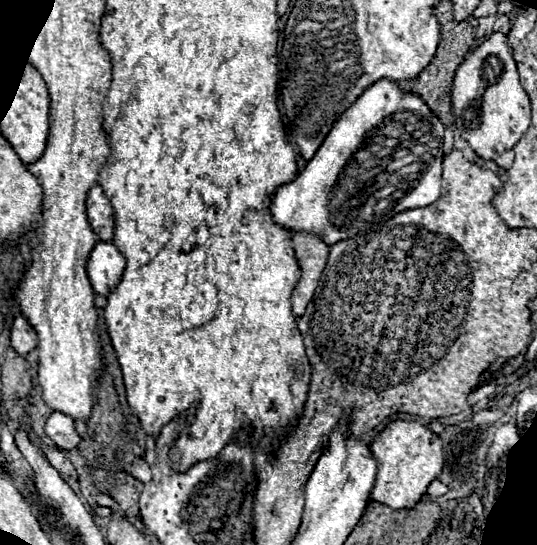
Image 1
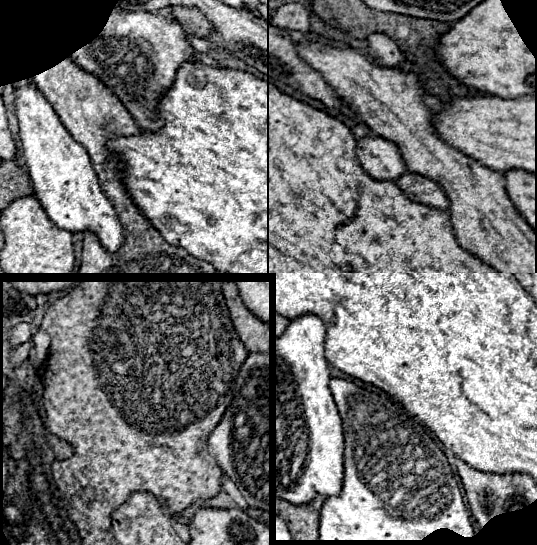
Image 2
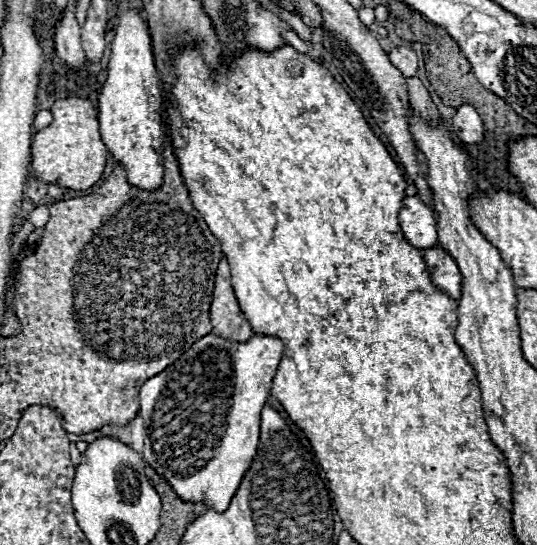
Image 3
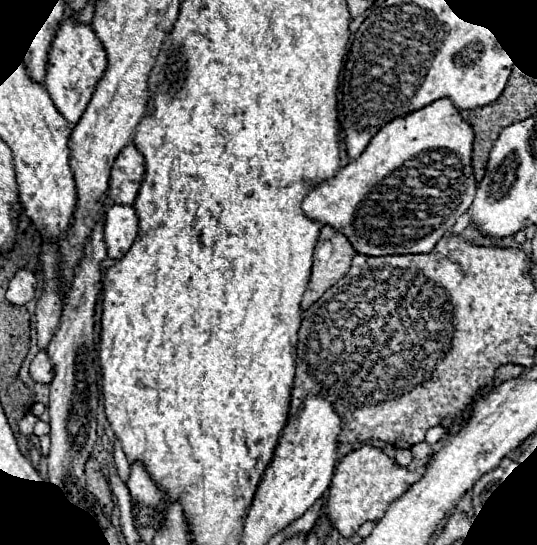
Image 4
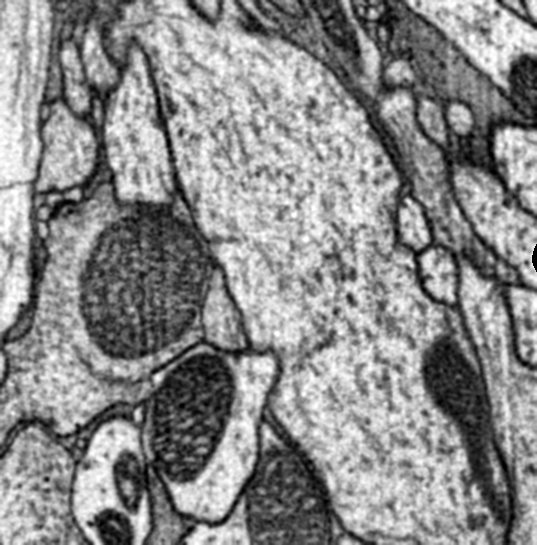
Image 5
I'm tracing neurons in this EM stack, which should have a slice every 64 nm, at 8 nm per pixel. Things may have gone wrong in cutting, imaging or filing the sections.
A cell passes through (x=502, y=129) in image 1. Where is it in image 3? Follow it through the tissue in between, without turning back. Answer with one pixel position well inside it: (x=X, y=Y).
(x=119, y=510)

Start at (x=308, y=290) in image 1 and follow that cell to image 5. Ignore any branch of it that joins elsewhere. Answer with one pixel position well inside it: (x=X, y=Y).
(x=222, y=328)

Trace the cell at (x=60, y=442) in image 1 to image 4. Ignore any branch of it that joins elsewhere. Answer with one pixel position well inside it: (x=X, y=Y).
(x=41, y=369)

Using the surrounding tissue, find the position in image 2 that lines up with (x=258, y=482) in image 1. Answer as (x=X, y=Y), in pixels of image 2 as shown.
(x=123, y=119)

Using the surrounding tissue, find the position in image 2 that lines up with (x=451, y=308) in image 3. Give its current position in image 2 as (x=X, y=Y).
(x=445, y=221)

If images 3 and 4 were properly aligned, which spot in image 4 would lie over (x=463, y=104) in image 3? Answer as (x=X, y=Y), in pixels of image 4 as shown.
(x=13, y=302)

